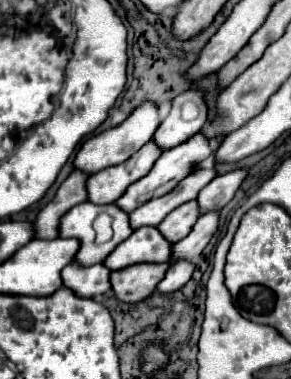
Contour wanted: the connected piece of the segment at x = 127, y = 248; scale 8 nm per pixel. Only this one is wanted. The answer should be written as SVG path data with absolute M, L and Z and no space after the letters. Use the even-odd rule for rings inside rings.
M144 226L134 230L126 242L116 246L104 264L110 266L110 270L120 270L140 262L170 262L172 246L174 244L166 240L158 228Z

